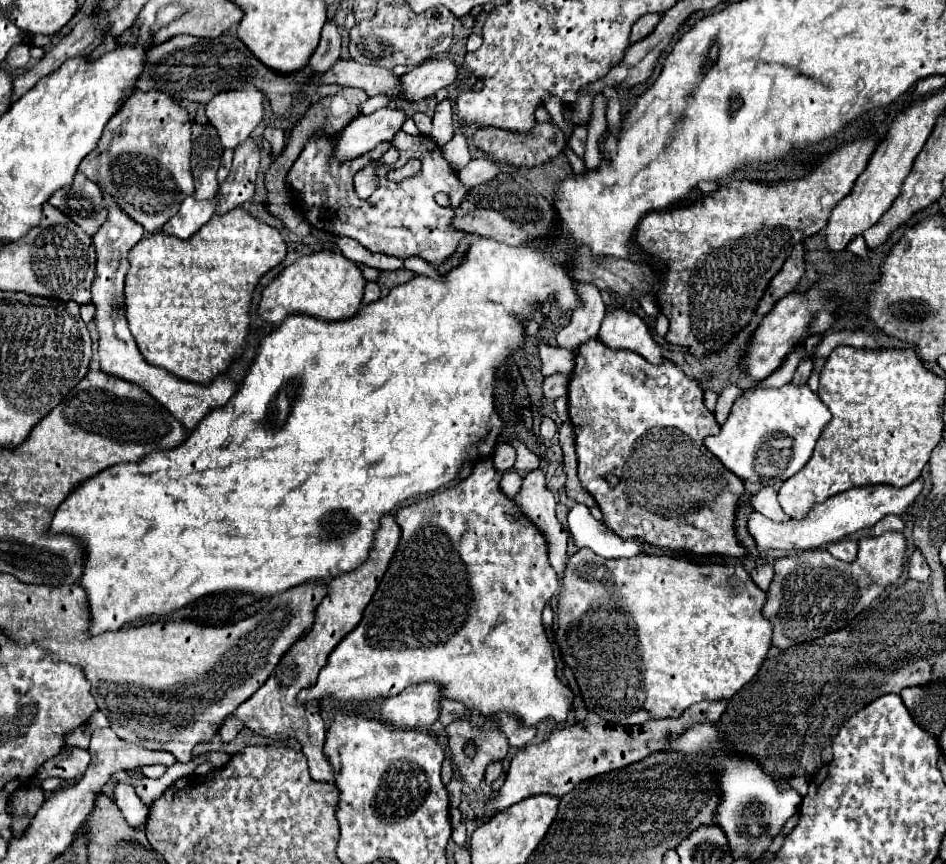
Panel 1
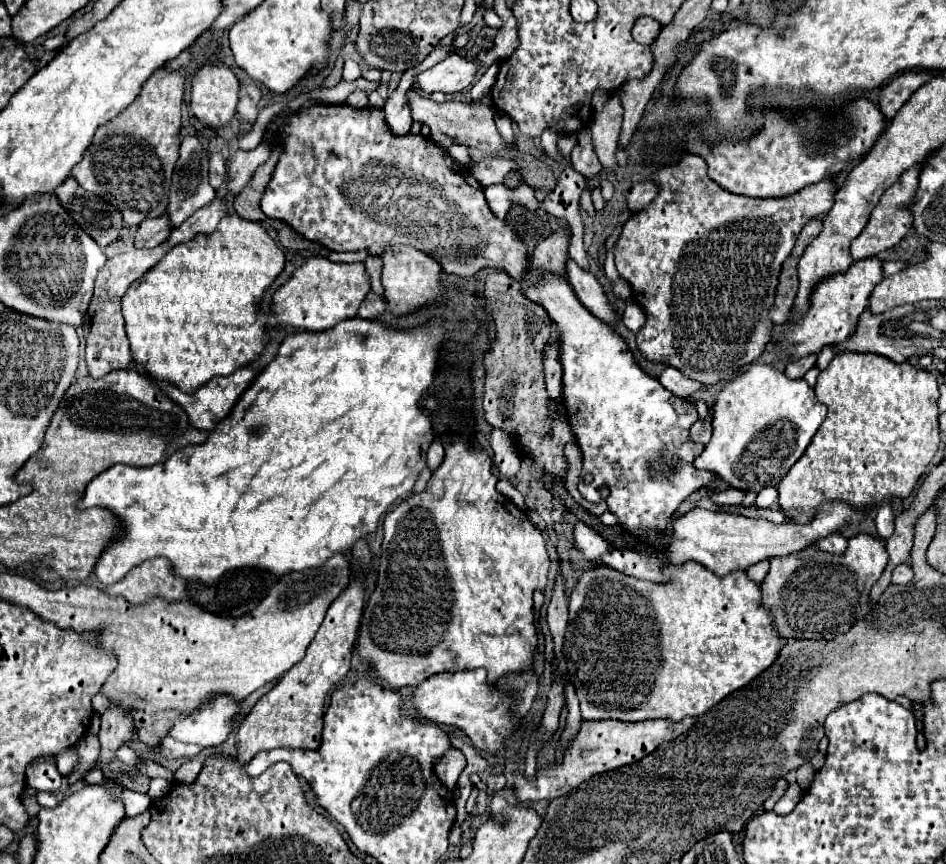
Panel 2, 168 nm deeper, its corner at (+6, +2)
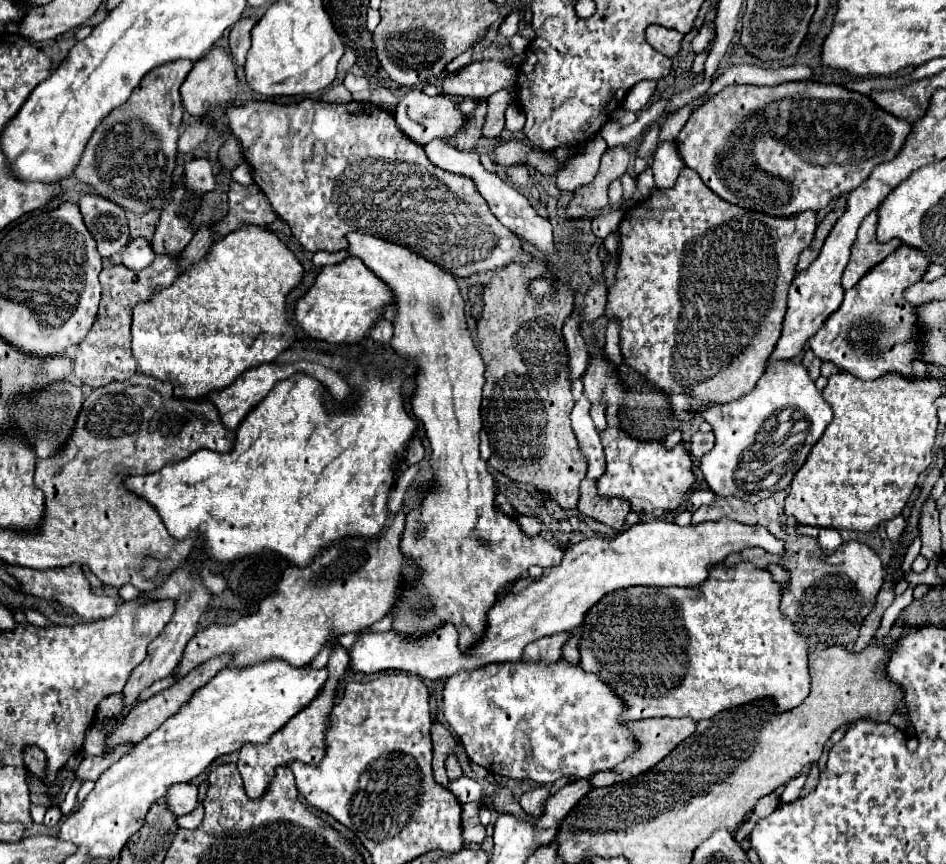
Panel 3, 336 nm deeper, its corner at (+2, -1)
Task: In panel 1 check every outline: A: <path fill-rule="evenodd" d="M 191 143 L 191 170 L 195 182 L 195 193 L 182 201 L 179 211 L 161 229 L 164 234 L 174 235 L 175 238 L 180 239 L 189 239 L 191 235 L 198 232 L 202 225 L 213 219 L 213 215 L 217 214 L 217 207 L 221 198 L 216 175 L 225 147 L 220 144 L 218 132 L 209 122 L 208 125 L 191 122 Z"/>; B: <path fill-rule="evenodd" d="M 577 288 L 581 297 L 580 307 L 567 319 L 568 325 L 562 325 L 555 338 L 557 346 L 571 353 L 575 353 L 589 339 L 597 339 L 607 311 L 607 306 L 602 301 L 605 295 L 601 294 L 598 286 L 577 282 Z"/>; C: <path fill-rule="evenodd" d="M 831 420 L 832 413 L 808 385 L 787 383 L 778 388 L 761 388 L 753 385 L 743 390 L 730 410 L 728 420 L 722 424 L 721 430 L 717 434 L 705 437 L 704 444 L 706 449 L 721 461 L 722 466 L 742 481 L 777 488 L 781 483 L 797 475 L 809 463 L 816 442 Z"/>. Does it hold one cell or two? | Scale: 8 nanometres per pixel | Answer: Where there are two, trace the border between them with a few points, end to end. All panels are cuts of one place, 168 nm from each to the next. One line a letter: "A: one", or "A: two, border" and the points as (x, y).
A: two, border (218, 194), (216, 193), (212, 197), (204, 199), (193, 196)
B: one
C: one

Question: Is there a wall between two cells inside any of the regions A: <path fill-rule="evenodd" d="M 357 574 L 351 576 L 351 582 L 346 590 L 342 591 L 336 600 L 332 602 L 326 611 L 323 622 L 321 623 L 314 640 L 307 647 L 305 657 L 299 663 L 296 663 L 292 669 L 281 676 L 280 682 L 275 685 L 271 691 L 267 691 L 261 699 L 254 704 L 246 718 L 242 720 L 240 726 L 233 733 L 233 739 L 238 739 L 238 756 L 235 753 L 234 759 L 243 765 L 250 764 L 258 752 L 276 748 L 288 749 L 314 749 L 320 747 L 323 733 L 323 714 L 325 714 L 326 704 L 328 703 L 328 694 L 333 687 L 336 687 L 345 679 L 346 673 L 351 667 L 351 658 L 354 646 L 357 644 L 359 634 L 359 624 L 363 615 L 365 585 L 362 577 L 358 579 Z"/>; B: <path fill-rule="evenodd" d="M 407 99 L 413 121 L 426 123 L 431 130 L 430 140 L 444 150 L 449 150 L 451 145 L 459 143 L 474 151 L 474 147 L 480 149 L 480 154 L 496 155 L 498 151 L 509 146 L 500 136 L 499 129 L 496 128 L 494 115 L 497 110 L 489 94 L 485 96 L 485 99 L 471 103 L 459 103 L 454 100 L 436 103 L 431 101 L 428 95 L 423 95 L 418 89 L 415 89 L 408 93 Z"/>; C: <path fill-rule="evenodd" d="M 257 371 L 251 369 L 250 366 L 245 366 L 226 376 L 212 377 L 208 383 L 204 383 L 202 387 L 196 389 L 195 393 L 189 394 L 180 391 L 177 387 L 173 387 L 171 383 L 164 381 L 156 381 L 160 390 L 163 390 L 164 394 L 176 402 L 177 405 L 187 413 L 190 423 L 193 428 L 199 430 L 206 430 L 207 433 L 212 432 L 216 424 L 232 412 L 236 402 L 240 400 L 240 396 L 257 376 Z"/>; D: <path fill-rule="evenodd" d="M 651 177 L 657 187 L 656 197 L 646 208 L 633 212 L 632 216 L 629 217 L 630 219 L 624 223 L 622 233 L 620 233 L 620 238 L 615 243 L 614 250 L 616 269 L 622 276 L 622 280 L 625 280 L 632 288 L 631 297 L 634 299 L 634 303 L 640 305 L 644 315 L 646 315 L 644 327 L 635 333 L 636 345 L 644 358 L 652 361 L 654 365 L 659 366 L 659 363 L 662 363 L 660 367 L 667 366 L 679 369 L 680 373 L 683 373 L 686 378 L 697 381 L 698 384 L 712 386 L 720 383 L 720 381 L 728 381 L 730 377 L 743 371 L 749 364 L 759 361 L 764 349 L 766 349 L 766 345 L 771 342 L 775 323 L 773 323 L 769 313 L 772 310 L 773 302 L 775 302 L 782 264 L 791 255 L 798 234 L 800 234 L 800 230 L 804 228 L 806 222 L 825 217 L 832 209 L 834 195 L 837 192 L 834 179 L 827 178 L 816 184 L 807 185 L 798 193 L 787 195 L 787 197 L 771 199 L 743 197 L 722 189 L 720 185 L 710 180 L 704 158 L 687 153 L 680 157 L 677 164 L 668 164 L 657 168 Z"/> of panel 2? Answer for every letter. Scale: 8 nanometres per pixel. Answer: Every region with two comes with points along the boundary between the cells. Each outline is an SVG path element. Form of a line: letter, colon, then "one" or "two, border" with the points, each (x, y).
A: one
B: one
C: one
D: one

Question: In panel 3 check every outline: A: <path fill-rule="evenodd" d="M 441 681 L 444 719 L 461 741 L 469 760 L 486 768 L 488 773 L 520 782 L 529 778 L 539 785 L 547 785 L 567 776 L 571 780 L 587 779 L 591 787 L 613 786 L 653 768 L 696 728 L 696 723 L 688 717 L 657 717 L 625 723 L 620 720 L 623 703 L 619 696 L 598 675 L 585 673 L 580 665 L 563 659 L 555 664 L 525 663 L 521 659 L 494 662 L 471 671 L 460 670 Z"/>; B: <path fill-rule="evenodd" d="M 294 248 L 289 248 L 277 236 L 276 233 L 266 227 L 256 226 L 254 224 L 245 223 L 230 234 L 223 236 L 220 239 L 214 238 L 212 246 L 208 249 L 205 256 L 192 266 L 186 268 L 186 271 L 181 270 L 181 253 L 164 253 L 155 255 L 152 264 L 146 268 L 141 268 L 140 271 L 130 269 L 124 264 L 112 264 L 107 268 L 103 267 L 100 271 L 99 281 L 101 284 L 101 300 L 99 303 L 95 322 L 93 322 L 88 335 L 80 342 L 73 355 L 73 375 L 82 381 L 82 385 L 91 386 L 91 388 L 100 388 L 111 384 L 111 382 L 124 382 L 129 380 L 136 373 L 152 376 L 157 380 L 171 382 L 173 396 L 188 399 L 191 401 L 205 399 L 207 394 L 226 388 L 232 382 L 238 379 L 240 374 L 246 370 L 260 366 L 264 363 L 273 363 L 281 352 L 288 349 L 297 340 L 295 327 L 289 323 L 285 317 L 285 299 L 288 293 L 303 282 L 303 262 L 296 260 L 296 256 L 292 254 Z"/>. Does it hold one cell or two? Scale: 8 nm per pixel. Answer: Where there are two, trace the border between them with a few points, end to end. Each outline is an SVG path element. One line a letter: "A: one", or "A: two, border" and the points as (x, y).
A: two, border (625, 723), (624, 728), (632, 736), (634, 751), (610, 769), (593, 772), (586, 778)
B: two, border (179, 272), (171, 283), (155, 288), (145, 300), (131, 310), (130, 351), (137, 372)

